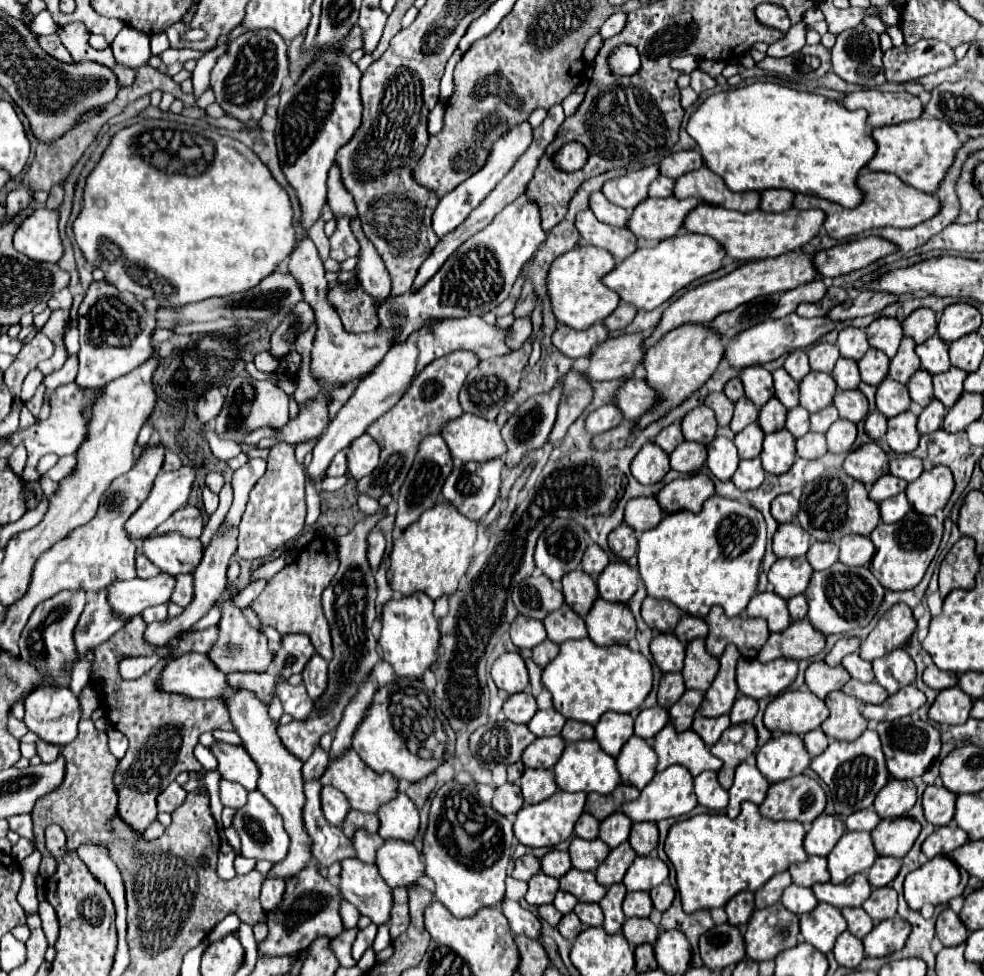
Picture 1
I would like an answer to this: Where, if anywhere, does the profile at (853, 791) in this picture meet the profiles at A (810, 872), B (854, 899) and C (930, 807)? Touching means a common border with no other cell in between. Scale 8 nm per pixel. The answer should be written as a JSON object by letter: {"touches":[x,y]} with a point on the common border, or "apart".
{"A":"apart","B":"apart","C":"apart"}

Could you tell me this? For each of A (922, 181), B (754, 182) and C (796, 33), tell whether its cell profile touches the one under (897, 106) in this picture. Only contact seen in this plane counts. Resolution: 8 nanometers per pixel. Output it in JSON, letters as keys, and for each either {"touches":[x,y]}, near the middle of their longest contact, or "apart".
{"A":{"touches":[898,123]},"B":{"touches":[858,109]},"C":"apart"}

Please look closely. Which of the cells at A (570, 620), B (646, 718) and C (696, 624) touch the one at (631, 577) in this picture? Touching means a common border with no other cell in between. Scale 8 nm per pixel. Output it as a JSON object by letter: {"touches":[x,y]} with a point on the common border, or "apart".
{"A":"apart","B":"apart","C":"apart"}

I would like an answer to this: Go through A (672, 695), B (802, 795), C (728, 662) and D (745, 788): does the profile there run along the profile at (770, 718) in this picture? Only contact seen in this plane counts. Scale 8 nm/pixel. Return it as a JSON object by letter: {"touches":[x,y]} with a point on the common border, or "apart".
{"A":"apart","B":"apart","C":"apart","D":"apart"}

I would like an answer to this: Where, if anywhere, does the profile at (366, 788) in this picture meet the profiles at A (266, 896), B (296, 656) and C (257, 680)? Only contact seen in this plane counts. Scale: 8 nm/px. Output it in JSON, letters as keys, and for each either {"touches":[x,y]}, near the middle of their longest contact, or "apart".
{"A":"apart","B":"apart","C":"apart"}

